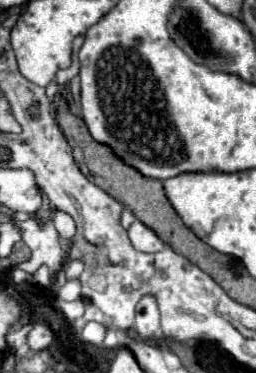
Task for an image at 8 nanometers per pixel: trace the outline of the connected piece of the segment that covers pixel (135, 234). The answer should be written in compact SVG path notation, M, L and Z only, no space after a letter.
M135 220L135 222L129 226L127 234L129 234L129 240L131 240L133 248L139 250L139 252L159 252L159 250L165 248L163 240L159 240L159 236L155 236L155 232L151 232L151 230L149 230L145 224L141 224L139 220Z

